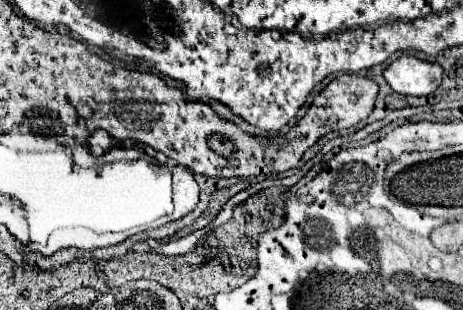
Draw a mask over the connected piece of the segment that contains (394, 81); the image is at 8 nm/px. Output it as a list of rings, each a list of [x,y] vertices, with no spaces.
[[[400,56],[384,70],[384,80],[398,94],[428,96],[442,82],[442,68],[414,56]]]

